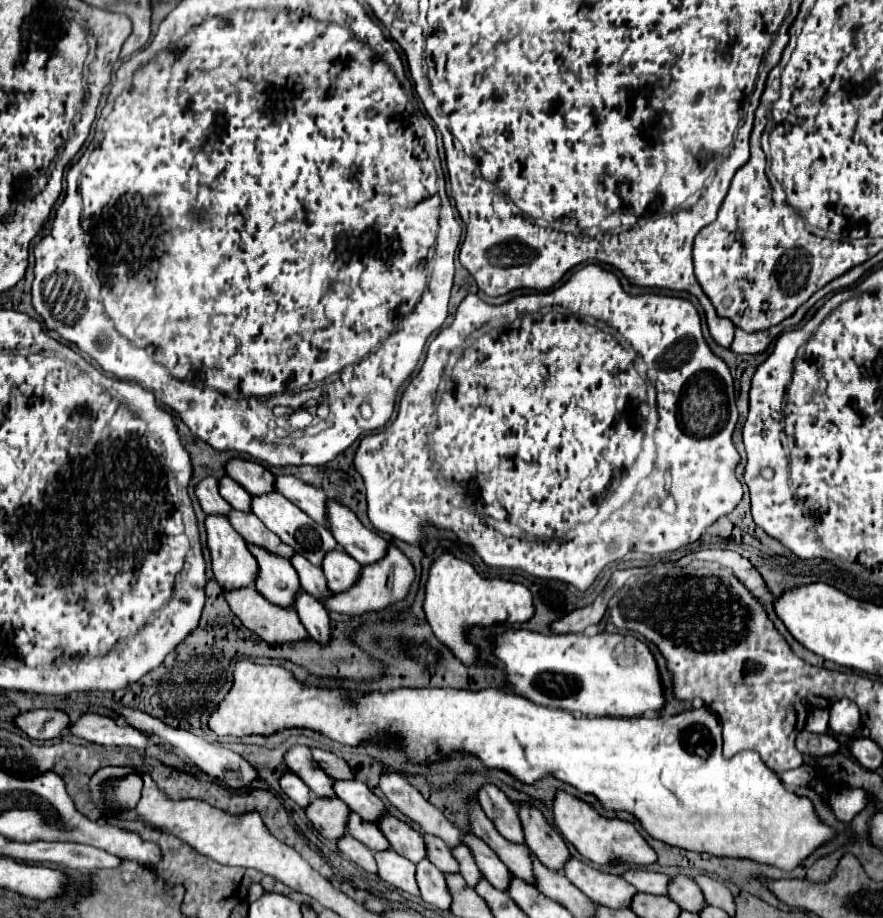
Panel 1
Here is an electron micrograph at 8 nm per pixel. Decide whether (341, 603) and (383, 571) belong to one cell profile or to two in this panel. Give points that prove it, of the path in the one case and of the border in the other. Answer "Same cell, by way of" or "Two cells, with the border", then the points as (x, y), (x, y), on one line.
Same cell, by way of (366, 597)

